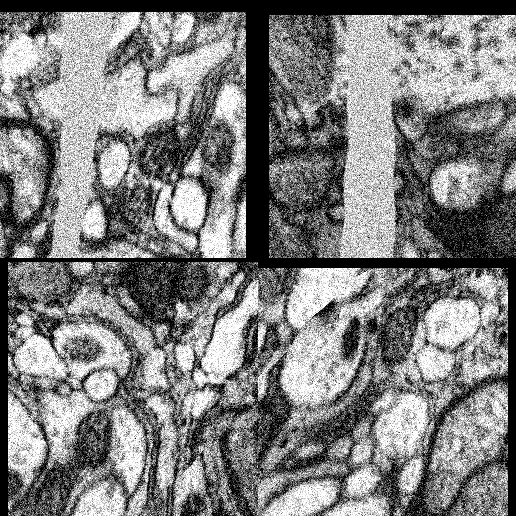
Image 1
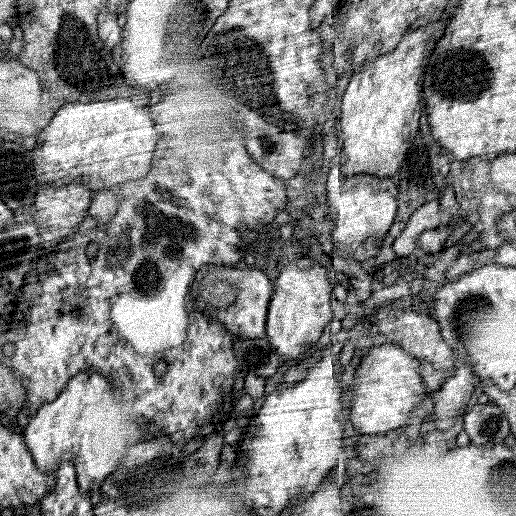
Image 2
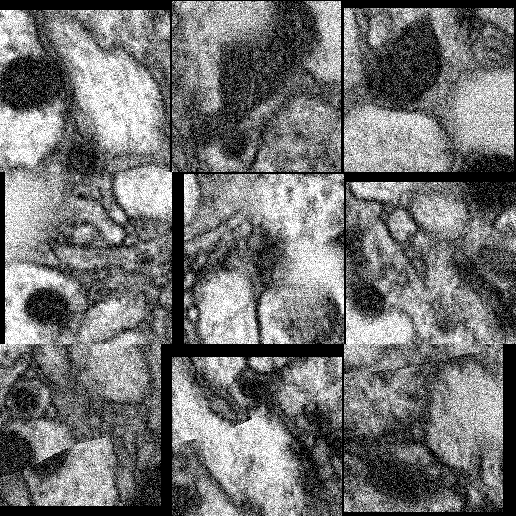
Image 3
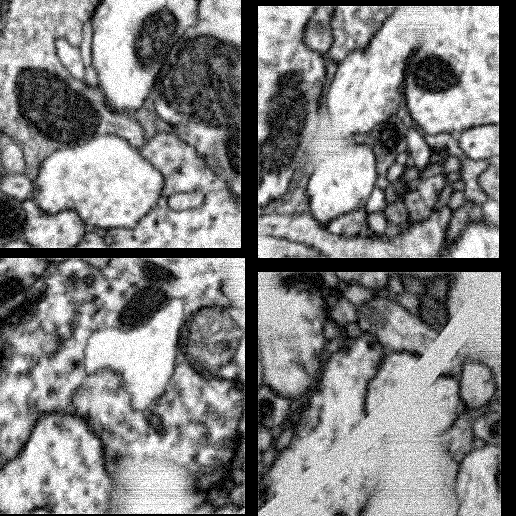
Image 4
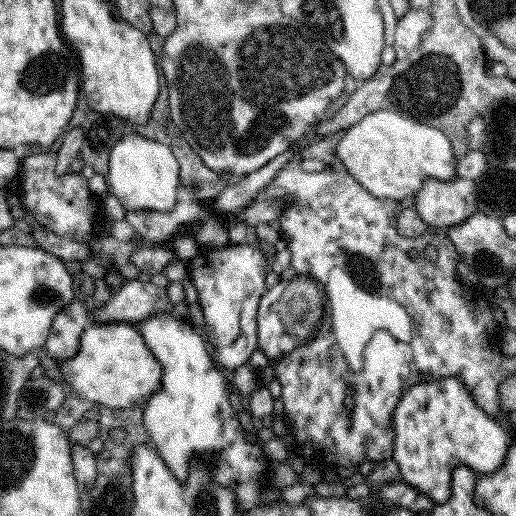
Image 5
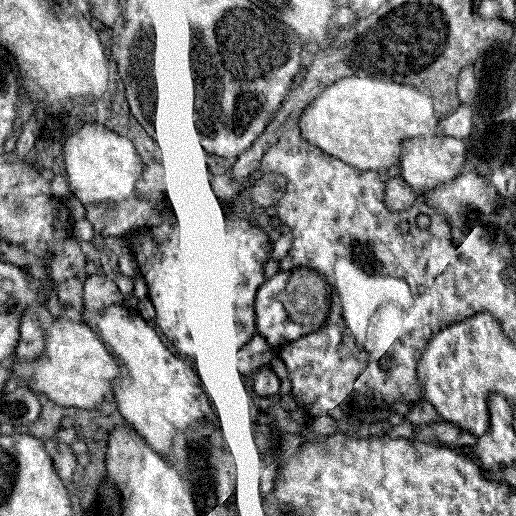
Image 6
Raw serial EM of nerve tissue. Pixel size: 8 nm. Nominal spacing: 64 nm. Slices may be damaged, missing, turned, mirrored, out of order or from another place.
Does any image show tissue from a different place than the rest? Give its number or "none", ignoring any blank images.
1

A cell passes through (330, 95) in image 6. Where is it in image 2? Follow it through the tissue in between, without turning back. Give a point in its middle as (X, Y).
(101, 144)

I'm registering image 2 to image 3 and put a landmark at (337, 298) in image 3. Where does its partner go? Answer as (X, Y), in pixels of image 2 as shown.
(186, 279)

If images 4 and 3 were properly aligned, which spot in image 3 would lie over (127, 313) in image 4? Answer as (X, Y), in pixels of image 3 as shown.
(374, 292)

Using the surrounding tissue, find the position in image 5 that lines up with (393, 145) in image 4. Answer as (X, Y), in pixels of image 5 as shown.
(92, 154)

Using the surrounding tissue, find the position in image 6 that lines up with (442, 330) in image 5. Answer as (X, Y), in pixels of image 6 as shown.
(465, 272)

